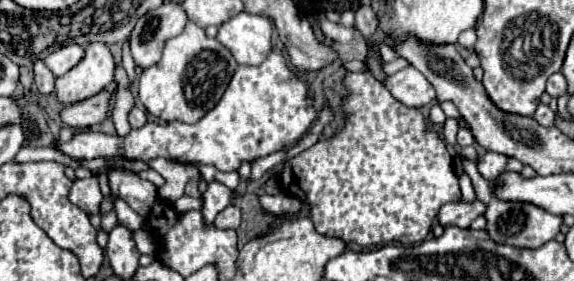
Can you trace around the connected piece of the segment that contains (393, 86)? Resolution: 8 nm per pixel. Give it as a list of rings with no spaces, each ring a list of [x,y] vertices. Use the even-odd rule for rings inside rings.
[[[412,65],[390,75],[384,81],[384,87],[406,107],[422,107],[432,103],[432,97],[436,99],[434,87],[430,87],[426,77]]]

